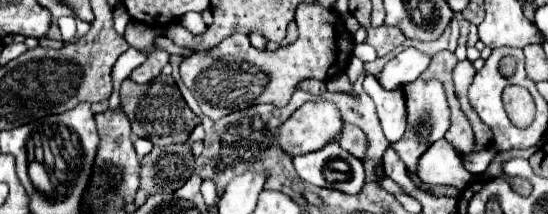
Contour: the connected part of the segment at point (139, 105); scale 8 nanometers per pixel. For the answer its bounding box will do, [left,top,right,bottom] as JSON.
[120,74,202,146]

